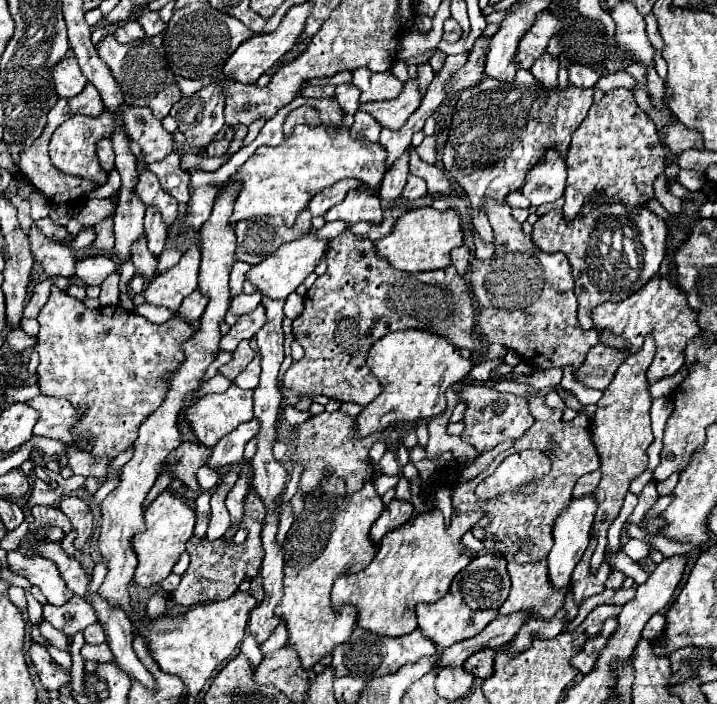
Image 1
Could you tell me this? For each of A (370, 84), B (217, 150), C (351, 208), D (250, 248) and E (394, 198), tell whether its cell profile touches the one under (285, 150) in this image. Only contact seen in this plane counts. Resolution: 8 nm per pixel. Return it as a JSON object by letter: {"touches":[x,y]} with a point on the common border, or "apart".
{"A":"apart","B":"apart","C":{"touches":[369,189]},"D":{"touches":[266,215]},"E":{"touches":[382,179]}}

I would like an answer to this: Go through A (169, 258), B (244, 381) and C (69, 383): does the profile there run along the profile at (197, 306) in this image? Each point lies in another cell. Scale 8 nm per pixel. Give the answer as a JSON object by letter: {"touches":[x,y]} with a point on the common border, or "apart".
{"A":"apart","B":"apart","C":{"touches":[181,318]}}

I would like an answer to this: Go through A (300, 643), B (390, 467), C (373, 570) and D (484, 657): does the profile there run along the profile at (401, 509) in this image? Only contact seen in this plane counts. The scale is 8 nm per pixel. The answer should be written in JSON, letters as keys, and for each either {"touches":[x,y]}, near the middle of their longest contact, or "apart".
{"A":{"touches":[371,526]},"B":"apart","C":{"touches":[393,529]},"D":"apart"}

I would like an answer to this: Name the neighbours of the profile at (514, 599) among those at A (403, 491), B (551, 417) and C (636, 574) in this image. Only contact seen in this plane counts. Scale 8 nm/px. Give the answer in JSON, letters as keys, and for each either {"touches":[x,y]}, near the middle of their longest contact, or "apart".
{"A":"apart","B":{"touches":[525,563]},"C":"apart"}

